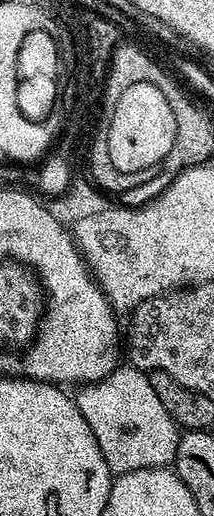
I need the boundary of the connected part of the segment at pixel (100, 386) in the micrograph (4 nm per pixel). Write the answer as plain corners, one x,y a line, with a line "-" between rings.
120,363
107,377
85,384
81,389
84,390
75,394
74,400
113,474
128,473
138,468
168,467
175,462
178,426
166,407
162,407
162,399
158,399
154,387
150,387
150,379
145,370
137,369
131,363

